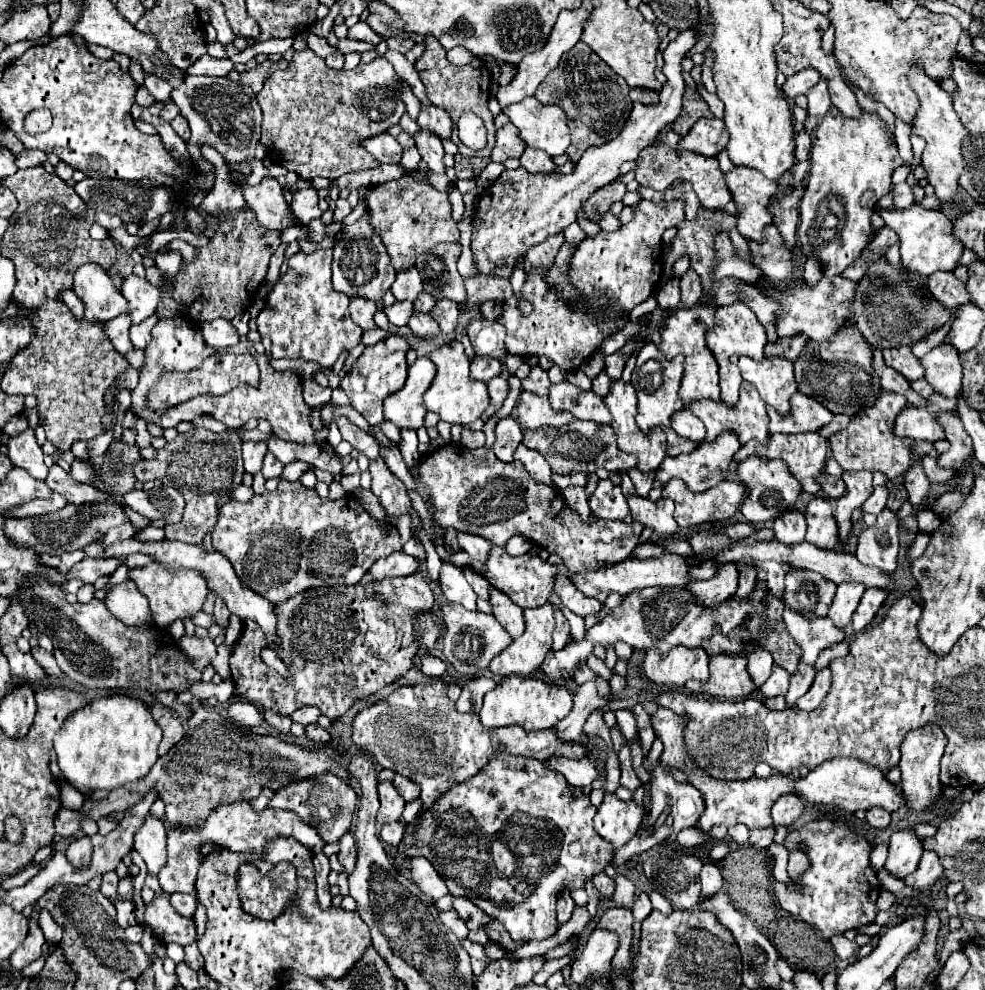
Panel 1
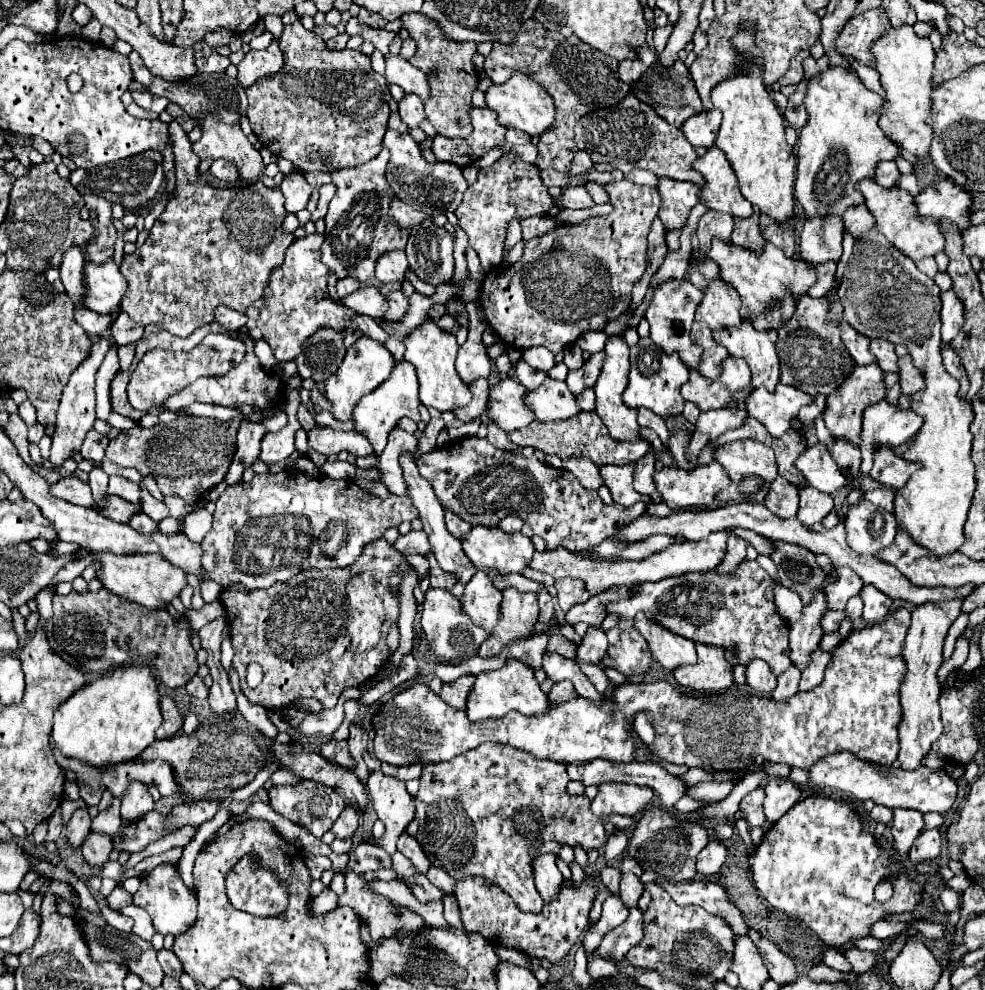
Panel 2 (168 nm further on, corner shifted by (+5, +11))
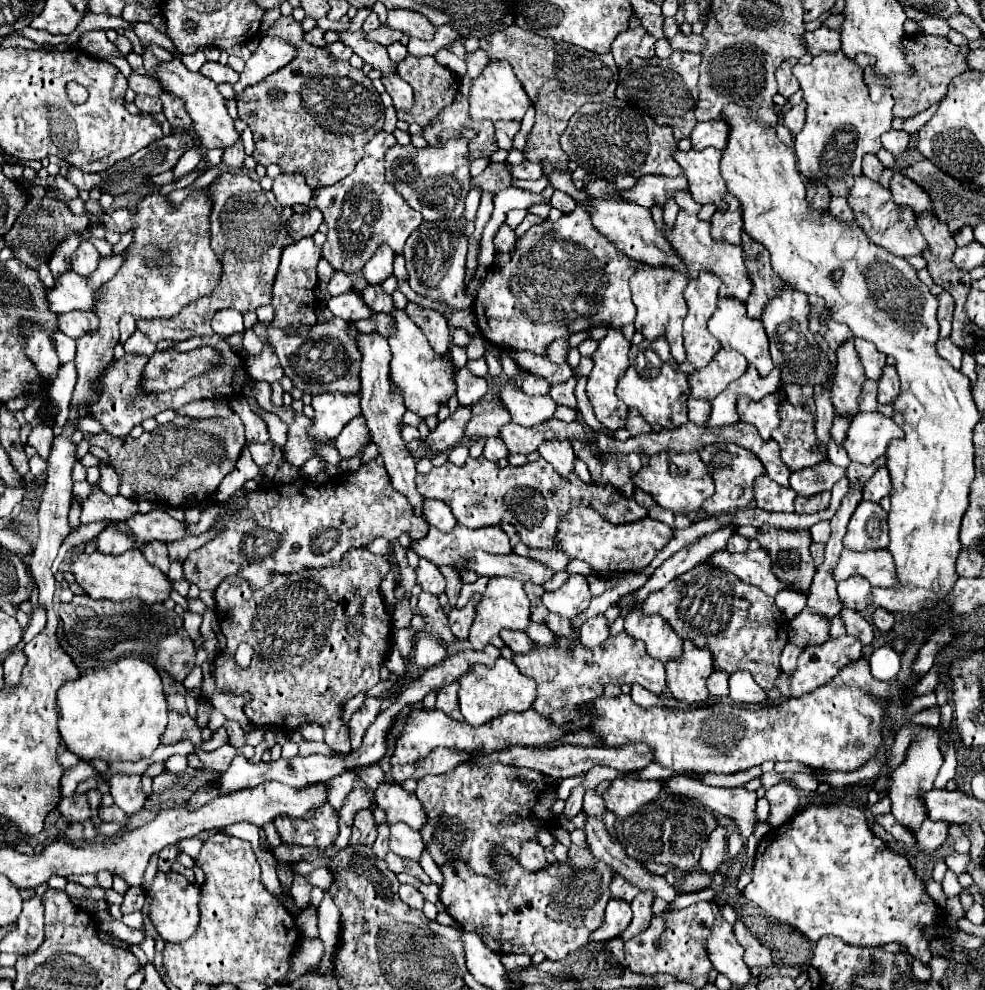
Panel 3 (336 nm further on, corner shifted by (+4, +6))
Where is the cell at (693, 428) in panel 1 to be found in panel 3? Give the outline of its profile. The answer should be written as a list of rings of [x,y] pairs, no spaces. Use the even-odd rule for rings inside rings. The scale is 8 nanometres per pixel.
[[[689,397],[687,405],[689,405],[689,421],[693,421],[695,425],[703,425],[705,419],[709,417],[709,407],[711,407],[711,403],[705,403],[705,401],[701,401],[701,399],[697,401],[697,399]]]

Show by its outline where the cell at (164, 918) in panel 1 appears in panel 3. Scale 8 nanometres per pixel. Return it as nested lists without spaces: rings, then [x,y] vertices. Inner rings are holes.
[[[159,871],[151,883],[149,897],[151,897],[149,919],[165,941],[181,943],[197,931],[199,927],[199,885],[189,883],[181,873]]]

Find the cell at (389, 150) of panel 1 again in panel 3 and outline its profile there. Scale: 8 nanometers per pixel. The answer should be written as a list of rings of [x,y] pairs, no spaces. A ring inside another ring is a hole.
[[[465,131],[465,139],[453,139],[445,147],[417,149],[415,145],[393,145],[385,155],[385,175],[403,195],[405,203],[419,211],[425,221],[459,219],[463,215],[463,201],[471,189],[469,151],[467,143],[473,139],[473,131]]]

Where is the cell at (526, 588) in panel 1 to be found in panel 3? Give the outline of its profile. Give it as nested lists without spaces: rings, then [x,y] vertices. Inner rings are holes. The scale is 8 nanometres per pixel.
[[[457,525],[457,531],[451,531],[451,533],[443,533],[443,531],[431,527],[425,537],[411,541],[409,549],[413,549],[419,557],[429,559],[437,567],[449,565],[449,567],[457,567],[457,569],[463,569],[467,557],[477,549],[483,549],[485,553],[491,553],[491,555],[509,555],[509,553],[513,553],[513,547],[509,543],[509,535],[499,525],[481,527],[481,529],[469,529],[469,527]]]

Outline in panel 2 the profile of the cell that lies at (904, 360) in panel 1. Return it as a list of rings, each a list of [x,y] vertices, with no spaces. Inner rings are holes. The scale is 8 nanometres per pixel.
[[[876,338],[876,340],[870,342],[870,352],[874,354],[876,364],[880,366],[882,372],[898,372],[898,366],[896,366],[898,356],[894,354],[894,344],[892,342]]]

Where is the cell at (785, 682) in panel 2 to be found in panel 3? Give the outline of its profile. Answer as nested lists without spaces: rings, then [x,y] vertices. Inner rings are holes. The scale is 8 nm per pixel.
[[[787,643],[783,653],[781,653],[781,673],[787,677],[787,675],[793,675],[795,667],[797,667],[797,657],[801,655],[801,647],[793,645],[793,643]]]

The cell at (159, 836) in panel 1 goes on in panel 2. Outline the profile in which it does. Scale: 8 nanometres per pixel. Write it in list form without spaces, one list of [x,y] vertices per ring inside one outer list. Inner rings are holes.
[[[130,782],[128,790],[122,794],[122,806],[120,806],[122,820],[128,824],[150,810],[154,810],[154,800],[148,788],[140,782]]]

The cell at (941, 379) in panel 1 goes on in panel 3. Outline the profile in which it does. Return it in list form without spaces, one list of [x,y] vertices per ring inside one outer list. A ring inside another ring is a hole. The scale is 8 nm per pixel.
[[[887,365],[883,371],[883,377],[879,381],[879,403],[893,403],[901,393],[901,385],[897,379],[897,367]]]

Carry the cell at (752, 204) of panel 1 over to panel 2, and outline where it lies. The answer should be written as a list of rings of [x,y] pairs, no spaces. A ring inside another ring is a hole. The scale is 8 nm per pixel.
[[[718,146],[708,148],[708,152],[700,156],[692,168],[704,176],[704,186],[700,188],[702,204],[738,218],[752,216],[752,204],[740,194],[734,170]]]

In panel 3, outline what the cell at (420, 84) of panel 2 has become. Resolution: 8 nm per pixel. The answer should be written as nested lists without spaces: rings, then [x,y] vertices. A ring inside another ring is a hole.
[[[341,31],[341,41],[353,49],[353,53],[357,53],[365,63],[369,63],[373,69],[379,69],[383,75],[393,75],[397,73],[397,65],[389,59],[387,55],[387,49],[377,45],[377,43],[369,43],[365,39],[365,33],[363,31],[357,31],[357,33],[347,33],[347,31]]]

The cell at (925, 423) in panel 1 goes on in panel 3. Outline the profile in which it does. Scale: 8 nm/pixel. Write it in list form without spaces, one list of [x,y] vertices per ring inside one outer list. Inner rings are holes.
[[[859,413],[853,417],[845,451],[851,461],[861,465],[873,465],[875,459],[885,455],[893,439],[901,439],[903,429],[881,413]]]

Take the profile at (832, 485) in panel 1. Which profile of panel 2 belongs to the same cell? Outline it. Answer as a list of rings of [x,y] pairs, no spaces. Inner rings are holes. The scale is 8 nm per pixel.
[[[820,442],[804,450],[804,454],[796,460],[796,468],[804,474],[800,488],[816,488],[820,492],[832,494],[846,484],[842,470],[830,456],[828,448]]]

